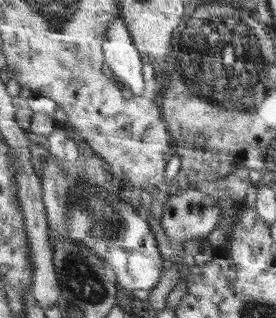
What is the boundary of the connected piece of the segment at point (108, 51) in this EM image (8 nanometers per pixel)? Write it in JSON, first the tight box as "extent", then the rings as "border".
{"extent":[102,17,144,96],"border":[[[121,17],[107,27],[106,42],[102,49],[113,78],[127,94],[141,96],[144,91],[141,75],[143,59]]]}

